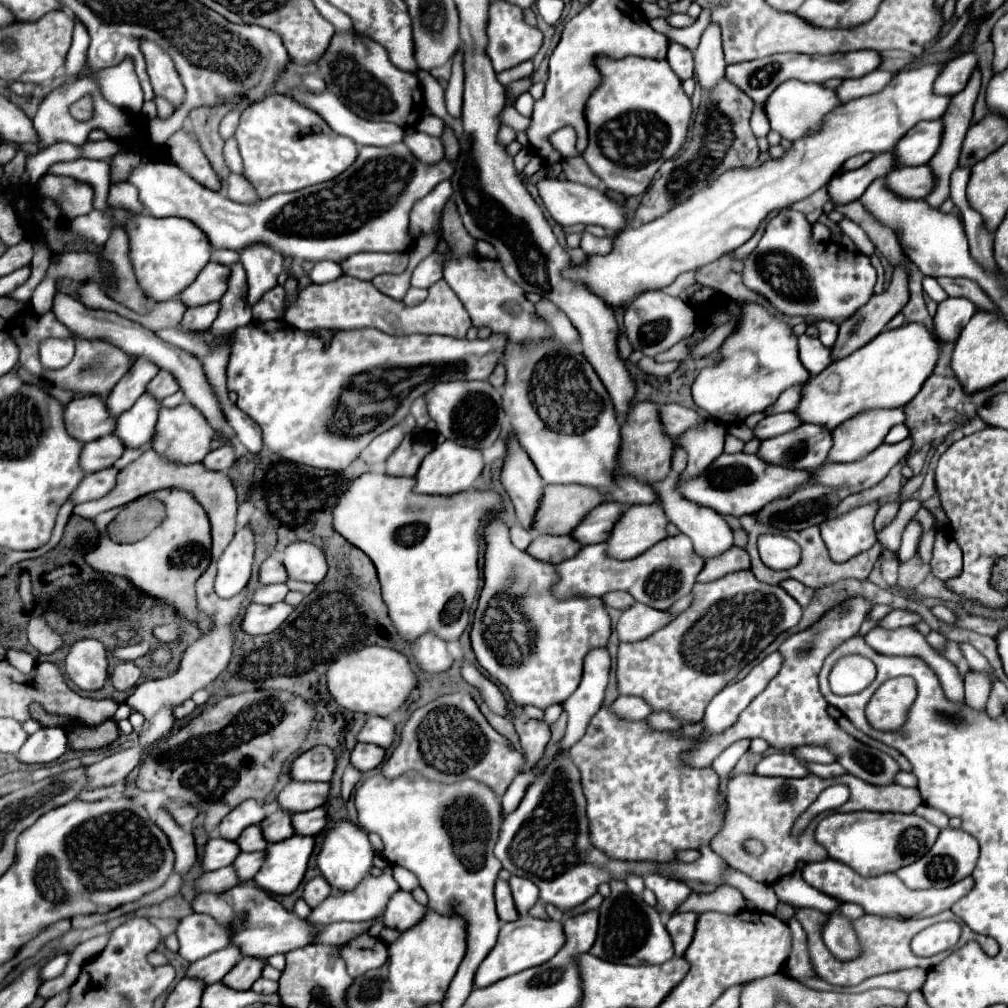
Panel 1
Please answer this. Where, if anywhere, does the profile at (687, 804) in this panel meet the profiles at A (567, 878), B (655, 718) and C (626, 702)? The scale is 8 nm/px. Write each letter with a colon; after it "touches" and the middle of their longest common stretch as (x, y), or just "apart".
A: touches (588, 825)
B: touches (655, 730)
C: touches (623, 718)

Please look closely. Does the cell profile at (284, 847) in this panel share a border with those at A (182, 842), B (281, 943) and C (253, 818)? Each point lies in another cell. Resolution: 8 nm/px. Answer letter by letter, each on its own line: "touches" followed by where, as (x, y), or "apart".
A: apart
B: touches (261, 888)
C: apart

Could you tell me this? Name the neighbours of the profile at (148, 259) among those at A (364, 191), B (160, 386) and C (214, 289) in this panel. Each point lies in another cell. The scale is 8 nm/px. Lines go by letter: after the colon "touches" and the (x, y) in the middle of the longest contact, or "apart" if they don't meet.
A: touches (189, 221)
B: apart
C: touches (195, 277)

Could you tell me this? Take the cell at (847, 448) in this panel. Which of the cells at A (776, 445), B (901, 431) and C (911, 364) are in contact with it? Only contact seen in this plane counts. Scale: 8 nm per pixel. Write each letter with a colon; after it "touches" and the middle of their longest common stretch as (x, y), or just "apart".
A: touches (830, 447)
B: touches (889, 429)
C: touches (863, 412)

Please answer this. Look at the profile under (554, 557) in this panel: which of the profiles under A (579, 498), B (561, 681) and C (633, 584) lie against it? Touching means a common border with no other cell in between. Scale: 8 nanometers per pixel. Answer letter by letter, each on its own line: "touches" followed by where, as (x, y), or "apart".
A: touches (551, 534)
B: touches (538, 559)
C: touches (569, 557)

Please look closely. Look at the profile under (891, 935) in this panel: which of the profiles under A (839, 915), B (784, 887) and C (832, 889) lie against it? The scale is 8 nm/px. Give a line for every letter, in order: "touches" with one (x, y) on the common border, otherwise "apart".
A: touches (855, 935)
B: touches (814, 908)
C: touches (908, 917)

